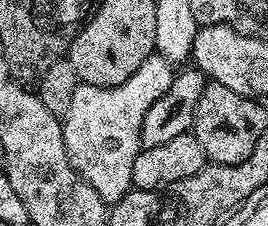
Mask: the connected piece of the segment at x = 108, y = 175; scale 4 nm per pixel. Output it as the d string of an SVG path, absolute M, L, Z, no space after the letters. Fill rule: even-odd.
M148 57L137 68L135 75L111 87L93 87L88 90L79 84L71 105L65 109L61 134L69 165L105 201L113 206L133 188L135 159L142 151L141 128L151 105L163 96L174 79L174 68L164 58Z

